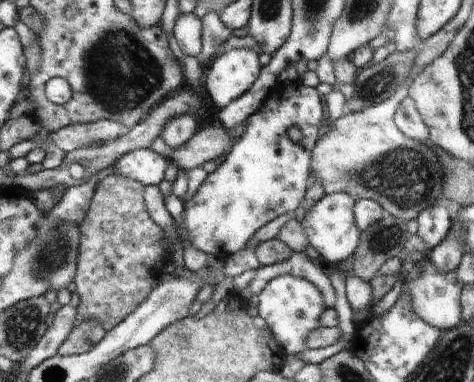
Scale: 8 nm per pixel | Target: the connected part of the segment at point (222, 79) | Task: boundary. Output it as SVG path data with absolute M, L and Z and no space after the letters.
M232 49L216 57L203 76L209 104L222 110L249 92L263 70L258 59L251 49Z

